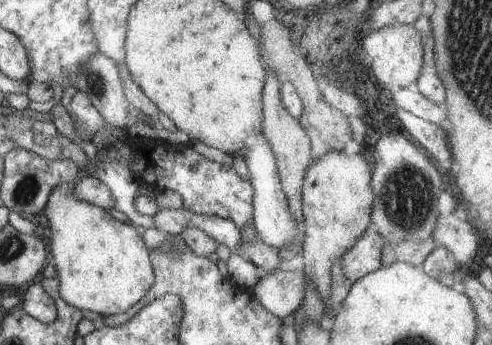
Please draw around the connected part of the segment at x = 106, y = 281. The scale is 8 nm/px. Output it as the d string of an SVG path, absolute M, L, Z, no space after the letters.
M77 177L73 182L57 185L51 191L45 215L49 219L49 249L53 257L53 265L57 270L57 279L60 282L60 295L68 305L82 311L91 311L99 315L111 316L128 311L134 304L137 304L153 287L155 282L154 268L151 264L150 250L142 239L146 231L140 226L133 226L131 223L120 223L107 212L82 200L77 200L72 195L74 183L80 180Z

